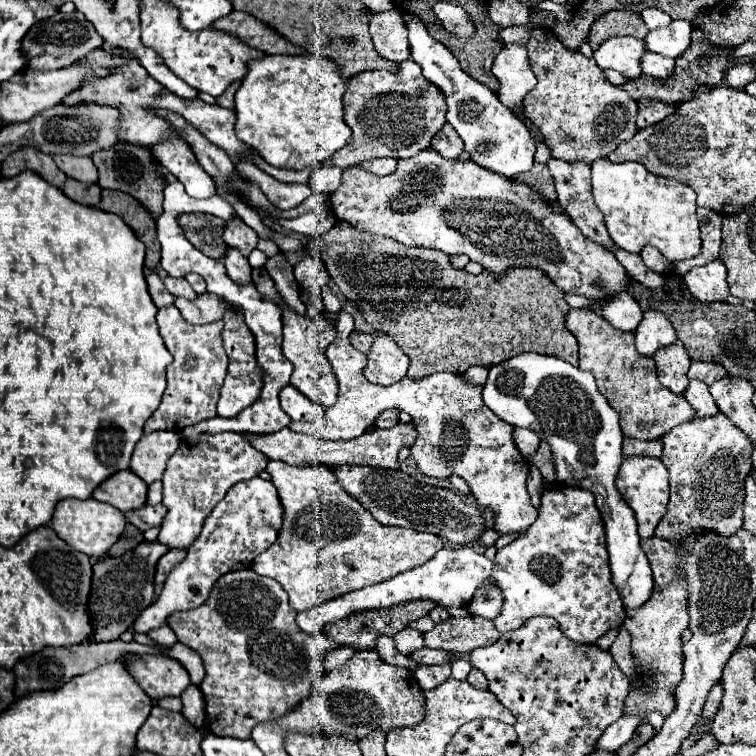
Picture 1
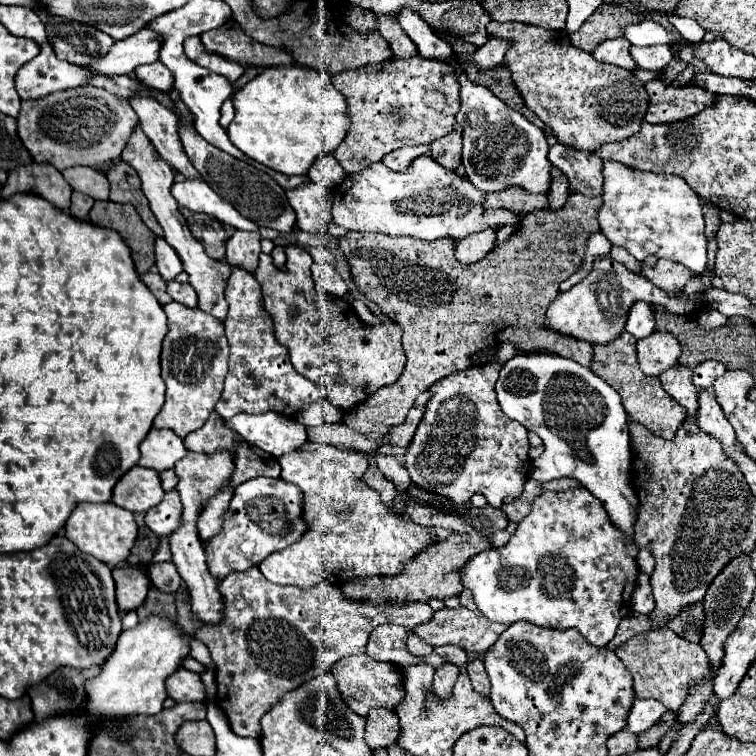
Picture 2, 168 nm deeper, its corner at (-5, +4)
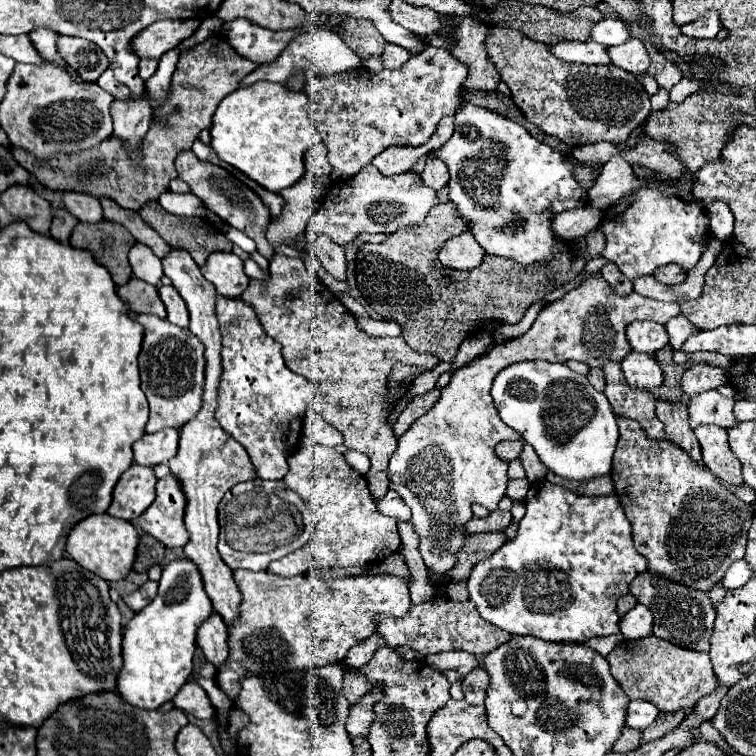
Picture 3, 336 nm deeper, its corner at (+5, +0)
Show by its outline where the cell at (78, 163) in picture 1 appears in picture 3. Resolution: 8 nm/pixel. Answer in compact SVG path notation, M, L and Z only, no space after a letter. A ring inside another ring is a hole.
M67 190L63 192L63 204L77 216L81 222L97 222L103 218L103 210L97 198L93 198L87 192L73 192Z

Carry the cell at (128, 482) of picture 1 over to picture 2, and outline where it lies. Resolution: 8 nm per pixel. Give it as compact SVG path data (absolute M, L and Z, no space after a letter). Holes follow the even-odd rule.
M131 468L115 486L113 502L129 512L147 512L163 500L159 474L151 468Z

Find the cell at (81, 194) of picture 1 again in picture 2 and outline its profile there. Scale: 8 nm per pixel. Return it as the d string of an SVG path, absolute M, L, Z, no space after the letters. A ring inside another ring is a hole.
M73 192L71 194L71 208L69 208L69 214L77 220L87 220L87 214L91 210L95 200L91 200L89 196L83 196L81 192Z

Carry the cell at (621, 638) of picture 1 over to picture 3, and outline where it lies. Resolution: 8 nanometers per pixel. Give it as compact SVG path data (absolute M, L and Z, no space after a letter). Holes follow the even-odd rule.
M647 636L643 640L623 640L607 656L607 662L611 666L613 678L617 678L629 700L647 700L661 712L689 712L697 700L717 688L717 678L713 676L711 660L705 652L685 650L657 636Z

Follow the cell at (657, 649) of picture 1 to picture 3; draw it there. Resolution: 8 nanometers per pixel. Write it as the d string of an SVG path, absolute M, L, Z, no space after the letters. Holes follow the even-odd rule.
M617 418L617 424L619 444L613 458L611 478L615 484L615 494L621 498L619 502L631 522L635 550L645 556L647 570L653 572L653 576L707 592L721 580L735 560L745 556L753 506L741 502L721 484L715 474L711 474L707 466L697 464L683 448L677 448L677 444L669 440L649 440L635 420Z

